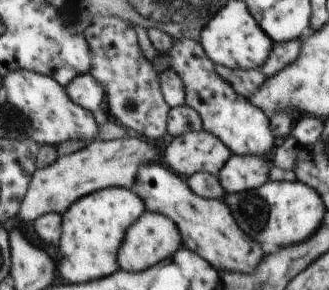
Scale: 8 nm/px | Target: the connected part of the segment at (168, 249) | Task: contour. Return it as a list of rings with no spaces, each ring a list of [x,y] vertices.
[[[144,213],[127,229],[118,253],[118,263],[124,271],[144,271],[172,257],[180,245],[182,245],[182,237],[172,218],[160,213]]]

